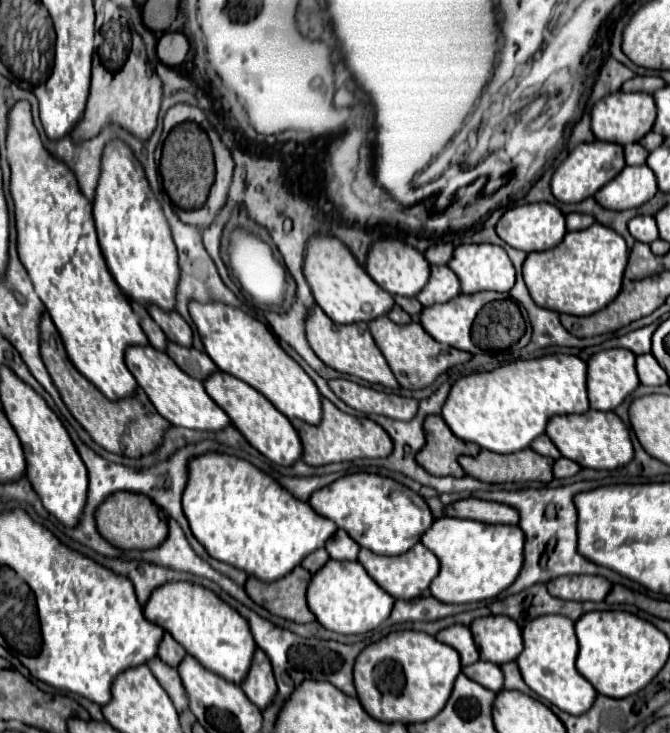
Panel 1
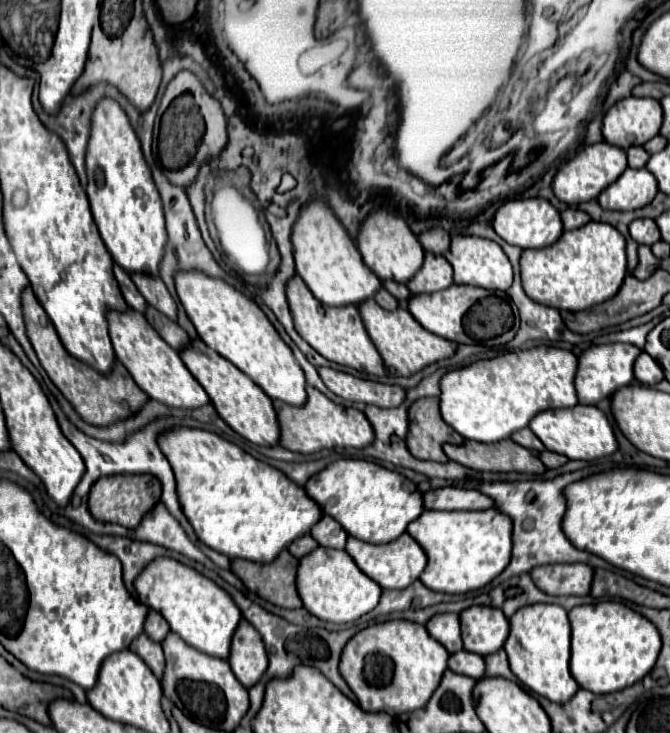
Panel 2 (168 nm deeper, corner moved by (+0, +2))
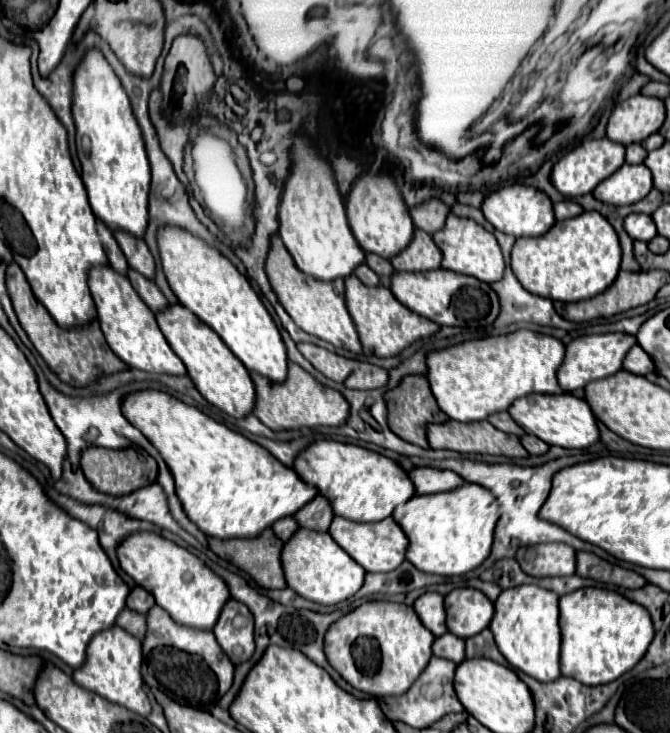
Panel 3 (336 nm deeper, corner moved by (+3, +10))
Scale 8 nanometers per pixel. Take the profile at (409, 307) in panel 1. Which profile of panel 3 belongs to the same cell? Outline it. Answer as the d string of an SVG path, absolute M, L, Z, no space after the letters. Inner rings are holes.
M367 254L365 264L367 264L375 274L379 274L379 276L387 276L387 278L391 278L391 276L393 276L393 272L395 272L389 260L383 260L383 258L373 256L373 254Z

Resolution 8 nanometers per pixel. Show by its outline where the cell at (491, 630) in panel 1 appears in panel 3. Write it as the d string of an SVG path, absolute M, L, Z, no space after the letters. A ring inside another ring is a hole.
M457 588L445 596L447 628L459 638L477 636L489 628L495 608L493 602L475 588Z

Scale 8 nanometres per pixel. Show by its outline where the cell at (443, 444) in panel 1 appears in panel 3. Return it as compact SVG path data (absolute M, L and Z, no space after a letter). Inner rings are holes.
M407 376L395 390L389 390L385 394L385 402L389 408L389 428L405 442L411 442L421 448L429 448L427 446L427 424L447 422L447 416L439 410L425 376Z

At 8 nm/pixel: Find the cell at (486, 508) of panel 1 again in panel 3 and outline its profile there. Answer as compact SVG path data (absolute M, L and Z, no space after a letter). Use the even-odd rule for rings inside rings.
M413 468L409 472L415 492L417 494L439 494L439 492L451 492L465 484L459 474L451 470L437 470L437 468Z

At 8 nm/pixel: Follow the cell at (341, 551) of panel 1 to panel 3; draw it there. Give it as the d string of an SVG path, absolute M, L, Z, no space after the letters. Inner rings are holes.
M315 496L315 500L309 506L303 506L303 510L299 510L295 520L299 526L305 526L317 532L327 532L333 520L333 510L323 496Z

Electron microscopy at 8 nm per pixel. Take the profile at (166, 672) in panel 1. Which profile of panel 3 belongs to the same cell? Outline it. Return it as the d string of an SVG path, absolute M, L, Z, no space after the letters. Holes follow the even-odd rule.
M125 608L119 618L117 618L117 624L127 630L131 636L135 636L137 640L143 640L145 638L145 624L147 624L147 618L143 618L143 614L137 614L137 612L131 612L129 608Z

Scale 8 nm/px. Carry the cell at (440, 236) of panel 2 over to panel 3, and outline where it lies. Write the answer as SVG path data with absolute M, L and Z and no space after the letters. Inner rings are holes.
M433 198L421 206L415 206L409 210L411 220L419 230L425 230L427 234L435 234L445 226L445 218L449 214L449 206L445 206L441 200Z

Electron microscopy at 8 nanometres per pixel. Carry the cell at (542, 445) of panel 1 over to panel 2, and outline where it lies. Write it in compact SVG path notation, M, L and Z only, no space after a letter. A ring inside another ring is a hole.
M524 428L524 430L514 432L510 438L512 438L516 444L520 444L520 446L524 446L524 448L528 448L528 450L536 450L536 452L542 452L542 450L544 450L542 442L534 436L534 432L532 432L530 428Z

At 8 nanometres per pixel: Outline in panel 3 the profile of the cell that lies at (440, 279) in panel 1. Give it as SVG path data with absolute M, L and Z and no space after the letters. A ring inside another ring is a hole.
M415 230L415 236L407 250L391 258L391 264L397 272L427 272L441 266L441 252L423 230Z

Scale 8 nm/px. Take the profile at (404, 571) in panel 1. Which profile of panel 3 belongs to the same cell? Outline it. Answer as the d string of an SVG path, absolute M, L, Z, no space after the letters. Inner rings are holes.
M335 516L329 528L329 534L367 572L389 572L399 568L407 560L409 540L393 518L385 518L383 522L373 522L373 524L359 524L359 522L351 522Z

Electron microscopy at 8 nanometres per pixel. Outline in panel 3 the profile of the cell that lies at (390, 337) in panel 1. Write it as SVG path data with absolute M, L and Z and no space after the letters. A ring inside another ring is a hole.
M349 276L345 280L345 288L347 288L345 290L345 302L347 302L351 318L355 320L355 328L359 332L365 356L377 356L377 358L397 356L413 342L427 338L427 336L433 336L439 330L439 324L435 324L435 322L411 312L409 308L405 308L393 296L393 292L385 286L369 288L357 276Z

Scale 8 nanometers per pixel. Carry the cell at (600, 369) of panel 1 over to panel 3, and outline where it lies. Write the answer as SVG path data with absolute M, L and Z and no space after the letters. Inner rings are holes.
M591 334L591 336L579 336L573 342L567 344L567 352L565 352L565 360L559 366L557 378L559 384L563 388L563 392L575 392L585 388L589 382L593 380L601 380L607 376L617 374L623 368L623 358L627 356L627 352L631 350L631 346L635 346L637 340L631 334Z

